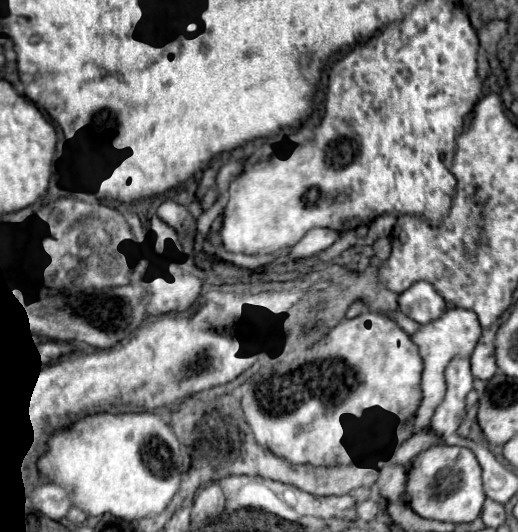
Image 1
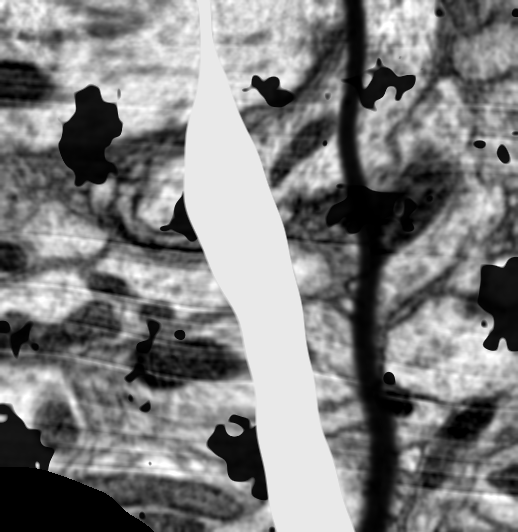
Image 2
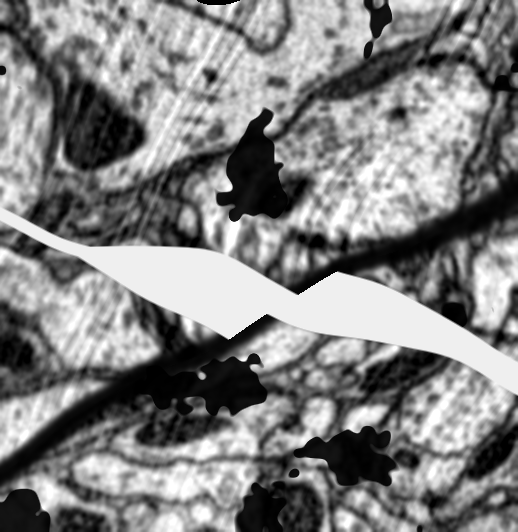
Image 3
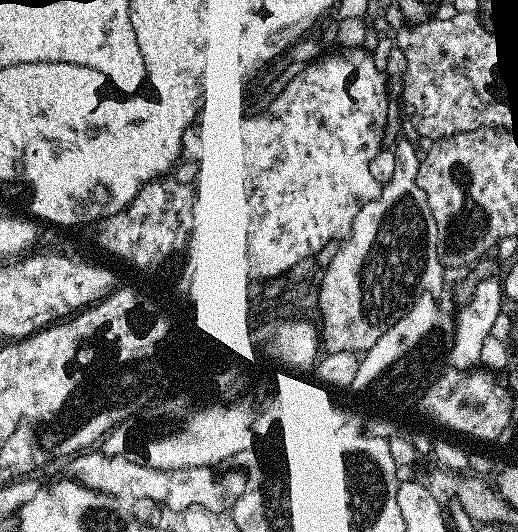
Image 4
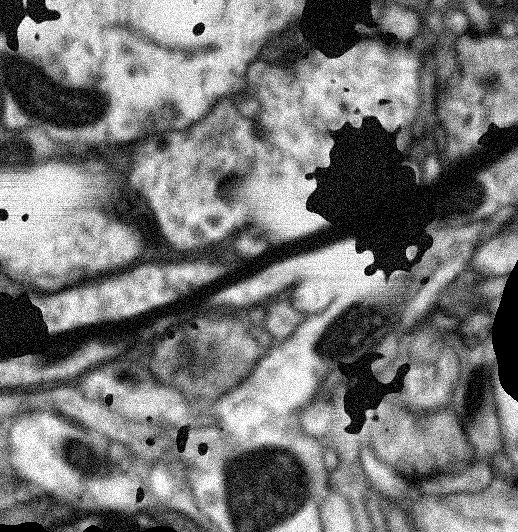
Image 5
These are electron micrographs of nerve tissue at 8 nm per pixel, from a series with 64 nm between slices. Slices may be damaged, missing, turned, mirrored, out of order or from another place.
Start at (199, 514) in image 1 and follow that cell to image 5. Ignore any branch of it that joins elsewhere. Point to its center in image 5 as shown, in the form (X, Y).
(120, 454)

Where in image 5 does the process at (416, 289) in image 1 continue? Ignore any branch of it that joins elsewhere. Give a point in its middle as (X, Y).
(318, 292)

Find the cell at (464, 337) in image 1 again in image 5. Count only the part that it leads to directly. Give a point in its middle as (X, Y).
(281, 319)

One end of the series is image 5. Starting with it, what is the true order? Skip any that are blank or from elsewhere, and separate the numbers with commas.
5, 4, 3, 2, 1

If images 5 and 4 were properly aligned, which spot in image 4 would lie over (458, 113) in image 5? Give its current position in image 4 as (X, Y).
(414, 96)

